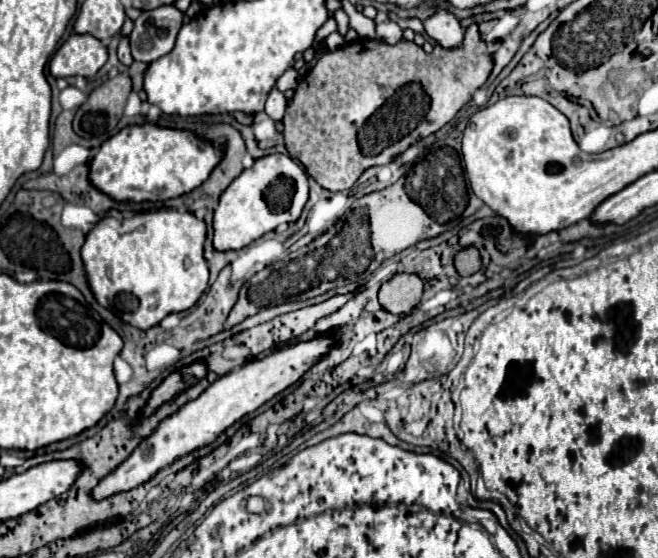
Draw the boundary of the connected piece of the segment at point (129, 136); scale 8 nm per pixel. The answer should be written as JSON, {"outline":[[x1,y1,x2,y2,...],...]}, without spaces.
{"outline":[[145,123,145,125,131,125,121,129,117,135,107,139,93,161,89,163,89,181,101,189,101,193,109,195,115,201,131,201,131,203,143,203,143,201,167,201,173,197,181,197,195,187,199,187,215,169,215,165,221,161,223,153,213,145,207,143,205,149,199,147,199,141,189,131,175,131,175,129,161,129,157,125]]}

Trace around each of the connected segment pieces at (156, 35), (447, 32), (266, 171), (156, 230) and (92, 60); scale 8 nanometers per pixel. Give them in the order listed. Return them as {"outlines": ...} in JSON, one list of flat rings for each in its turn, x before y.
{"outlines":[[[163,5,153,11,143,11,129,35,131,55,135,61,151,63,167,55,183,25,183,13,175,5]],[[439,9,433,17,429,17,425,21,425,31,443,49,461,47,463,33,465,33,461,23,455,19,455,15,451,15,451,13,443,11,443,9]],[[273,153,267,157,261,157,255,161,255,165,251,169,245,169,223,193,219,199,219,205,215,209,213,215,213,229,215,229,215,237,213,237,213,247,217,251,229,251,229,249,243,249,249,243,257,241,259,237,263,237,269,231,275,231,281,223,295,223,305,207,309,199,309,183,307,183,307,175,305,171,289,157,289,155,281,155,281,153]],[[172,208,133,215,131,219,99,219,81,249,87,281,99,305,121,321,151,329,169,313,191,309,207,289,209,273,203,257,205,221]],[[71,35,49,61,49,73,57,77,93,77,107,61,107,49,93,35]]]}

